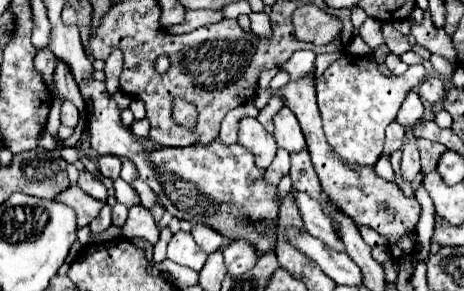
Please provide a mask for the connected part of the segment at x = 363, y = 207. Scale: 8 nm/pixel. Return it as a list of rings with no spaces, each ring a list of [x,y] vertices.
[[[306,74],[296,82],[288,82],[286,86],[272,90],[272,88],[258,88],[256,94],[252,96],[250,104],[254,104],[258,110],[262,110],[272,96],[278,96],[284,100],[284,106],[288,106],[304,132],[308,152],[312,156],[312,164],[316,168],[316,174],[320,178],[324,194],[330,198],[332,204],[336,204],[344,214],[348,214],[358,226],[368,226],[374,228],[378,234],[388,236],[390,240],[390,254],[394,260],[410,256],[416,248],[416,222],[420,218],[420,204],[416,200],[408,200],[396,182],[386,182],[374,174],[374,168],[362,168],[362,166],[348,166],[348,162],[340,160],[328,146],[322,124],[320,124],[320,110],[316,106],[316,76]]]

